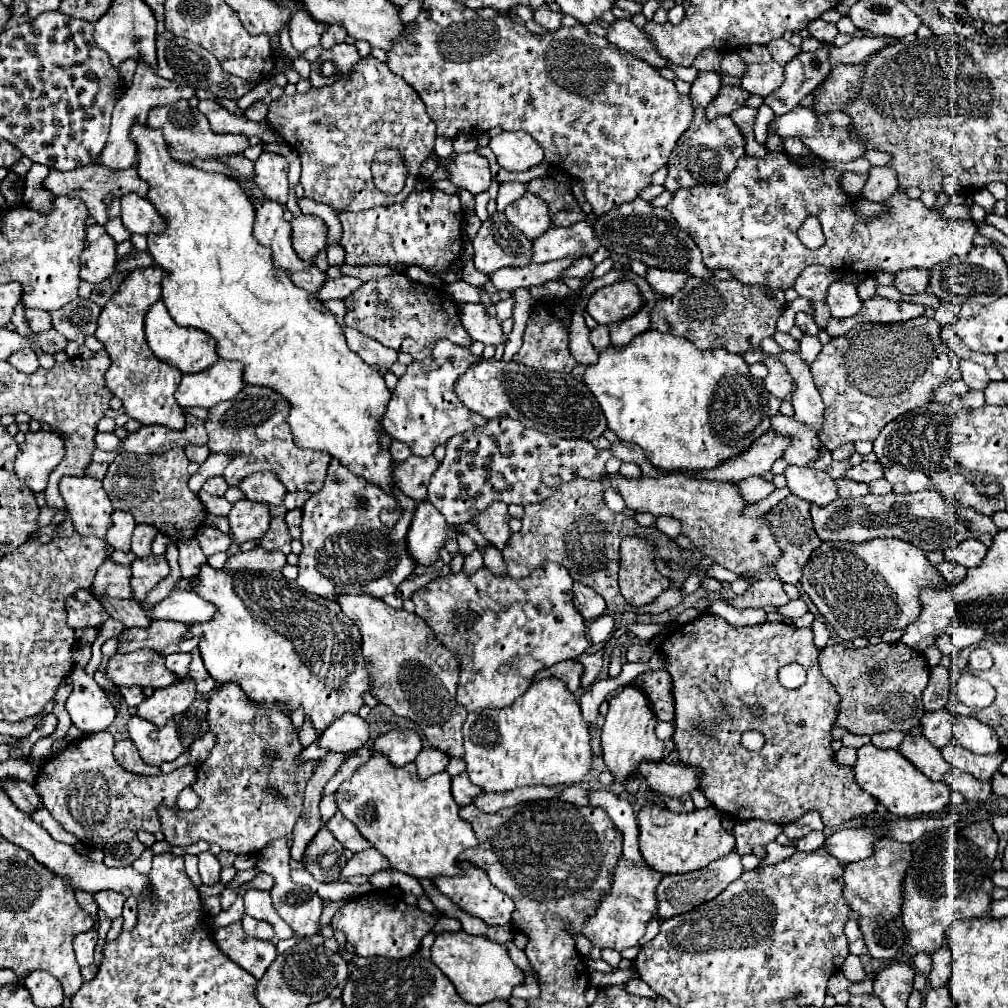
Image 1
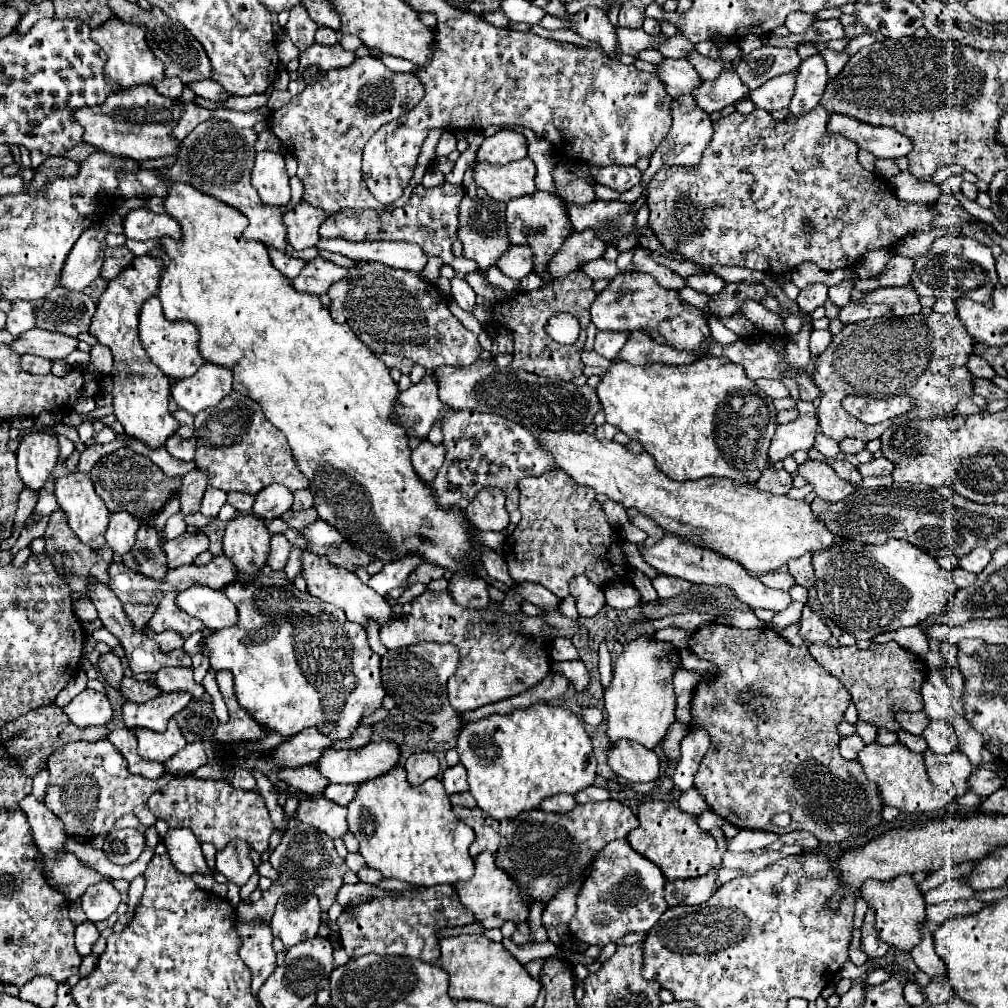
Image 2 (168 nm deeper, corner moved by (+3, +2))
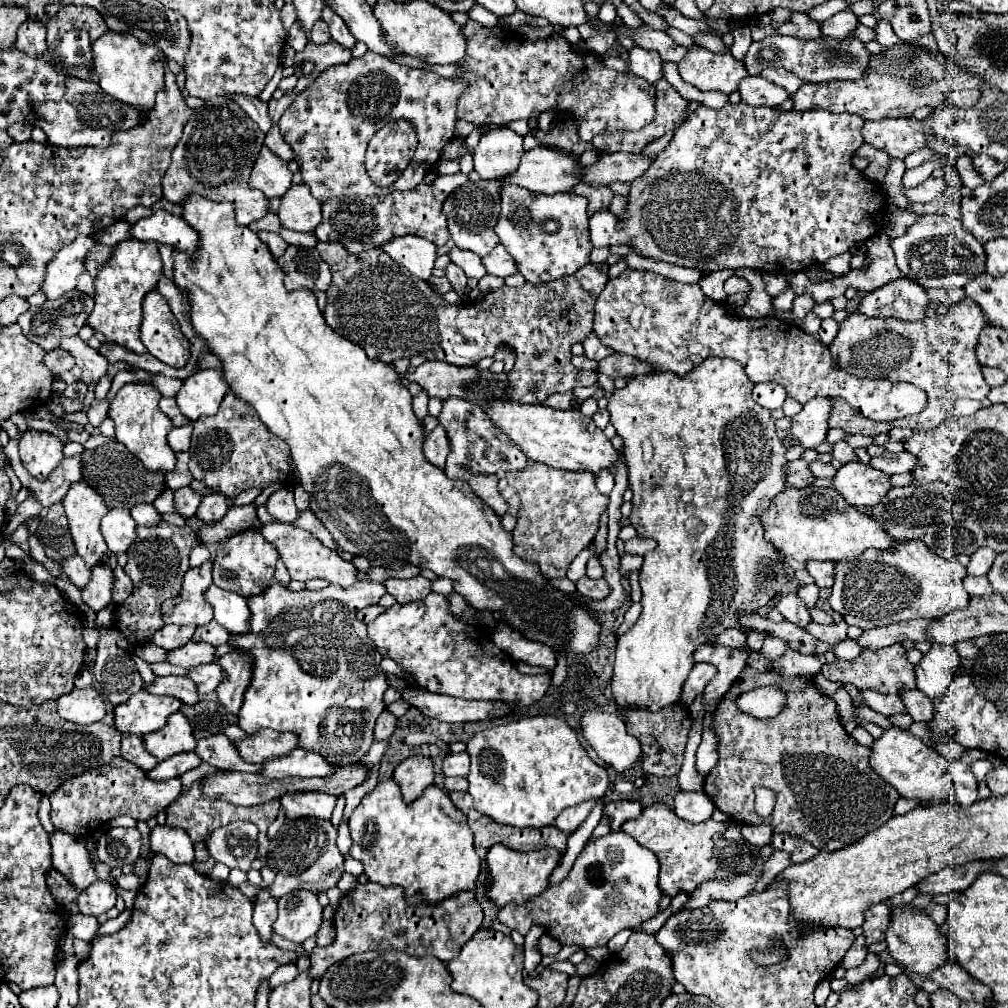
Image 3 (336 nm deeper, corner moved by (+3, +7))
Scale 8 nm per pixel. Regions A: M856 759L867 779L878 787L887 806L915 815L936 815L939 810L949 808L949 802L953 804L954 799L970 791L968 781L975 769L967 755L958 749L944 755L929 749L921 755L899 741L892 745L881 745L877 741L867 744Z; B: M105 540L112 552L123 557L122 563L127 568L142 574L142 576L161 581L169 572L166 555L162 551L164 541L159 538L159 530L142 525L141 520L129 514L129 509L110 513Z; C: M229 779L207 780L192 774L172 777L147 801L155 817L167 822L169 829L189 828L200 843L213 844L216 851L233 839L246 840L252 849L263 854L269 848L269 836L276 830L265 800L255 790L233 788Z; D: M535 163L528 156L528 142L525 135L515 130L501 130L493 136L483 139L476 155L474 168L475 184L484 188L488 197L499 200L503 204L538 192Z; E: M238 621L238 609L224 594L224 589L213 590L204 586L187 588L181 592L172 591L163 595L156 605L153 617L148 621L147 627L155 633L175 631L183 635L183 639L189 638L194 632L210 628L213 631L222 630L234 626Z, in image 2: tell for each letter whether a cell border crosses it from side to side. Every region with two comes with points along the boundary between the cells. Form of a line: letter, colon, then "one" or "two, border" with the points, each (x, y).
A: two, border (922, 755), (928, 777), (953, 799)
B: two, border (142, 525), (136, 530), (134, 542), (123, 556)
C: one
D: two, border (527, 156), (504, 164), (494, 164), (487, 161), (476, 163)
E: two, border (178, 592), (176, 595), (177, 605), (190, 615), (197, 617), (206, 626)

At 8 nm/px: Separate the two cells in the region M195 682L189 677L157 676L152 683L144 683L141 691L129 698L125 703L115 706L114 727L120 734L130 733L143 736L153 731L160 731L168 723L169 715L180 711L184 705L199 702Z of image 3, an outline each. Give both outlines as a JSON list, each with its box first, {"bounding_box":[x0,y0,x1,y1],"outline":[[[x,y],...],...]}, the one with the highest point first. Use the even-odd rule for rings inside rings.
[{"bounding_box":[142,676,200,705],"outline":[[[157,676],[152,683],[143,682],[142,690],[152,695],[175,697],[187,705],[193,705],[200,700],[195,682],[189,677]]]},{"bounding_box":[114,690,183,736],"outline":[[[141,690],[125,703],[115,706],[114,727],[120,734],[139,736],[160,731],[168,723],[169,715],[180,711],[183,705],[175,697],[152,695]]]}]

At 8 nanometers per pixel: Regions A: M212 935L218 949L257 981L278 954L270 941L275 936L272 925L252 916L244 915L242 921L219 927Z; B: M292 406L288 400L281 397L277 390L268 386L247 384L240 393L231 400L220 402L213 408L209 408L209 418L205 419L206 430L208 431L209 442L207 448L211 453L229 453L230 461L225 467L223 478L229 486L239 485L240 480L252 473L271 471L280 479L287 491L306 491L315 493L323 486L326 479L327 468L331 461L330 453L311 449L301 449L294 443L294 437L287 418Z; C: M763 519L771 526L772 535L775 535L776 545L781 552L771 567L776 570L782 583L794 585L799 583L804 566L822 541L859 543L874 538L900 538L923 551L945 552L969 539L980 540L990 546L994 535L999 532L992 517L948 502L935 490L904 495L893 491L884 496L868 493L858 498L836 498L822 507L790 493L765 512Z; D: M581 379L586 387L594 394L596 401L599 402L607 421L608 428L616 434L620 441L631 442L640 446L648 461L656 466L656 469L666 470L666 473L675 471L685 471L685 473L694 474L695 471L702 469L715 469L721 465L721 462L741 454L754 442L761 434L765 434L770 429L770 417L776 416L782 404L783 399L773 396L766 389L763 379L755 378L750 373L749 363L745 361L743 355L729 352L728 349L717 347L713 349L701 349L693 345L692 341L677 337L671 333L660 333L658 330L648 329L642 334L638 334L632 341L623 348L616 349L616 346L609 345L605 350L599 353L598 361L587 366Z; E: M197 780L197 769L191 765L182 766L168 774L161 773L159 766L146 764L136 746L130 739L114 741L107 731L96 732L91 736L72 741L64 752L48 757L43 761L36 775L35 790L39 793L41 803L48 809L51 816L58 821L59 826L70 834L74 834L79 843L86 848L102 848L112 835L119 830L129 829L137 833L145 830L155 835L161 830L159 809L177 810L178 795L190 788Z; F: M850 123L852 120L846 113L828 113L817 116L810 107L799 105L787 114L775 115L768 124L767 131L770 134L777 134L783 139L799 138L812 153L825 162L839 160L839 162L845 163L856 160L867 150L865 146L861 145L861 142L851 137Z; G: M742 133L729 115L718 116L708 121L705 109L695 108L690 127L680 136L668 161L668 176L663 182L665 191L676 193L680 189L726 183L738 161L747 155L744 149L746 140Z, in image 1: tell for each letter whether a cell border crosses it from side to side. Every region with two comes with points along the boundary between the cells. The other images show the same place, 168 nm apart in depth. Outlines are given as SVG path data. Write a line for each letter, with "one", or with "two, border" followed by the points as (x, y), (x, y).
A: two, border (241, 921), (242, 929), (248, 936), (269, 941)
B: one
C: two, border (811, 503), (809, 513), (812, 529), (823, 540)
D: one
E: two, border (115, 741), (112, 754), (124, 768), (136, 774), (161, 773)
F: one
G: one

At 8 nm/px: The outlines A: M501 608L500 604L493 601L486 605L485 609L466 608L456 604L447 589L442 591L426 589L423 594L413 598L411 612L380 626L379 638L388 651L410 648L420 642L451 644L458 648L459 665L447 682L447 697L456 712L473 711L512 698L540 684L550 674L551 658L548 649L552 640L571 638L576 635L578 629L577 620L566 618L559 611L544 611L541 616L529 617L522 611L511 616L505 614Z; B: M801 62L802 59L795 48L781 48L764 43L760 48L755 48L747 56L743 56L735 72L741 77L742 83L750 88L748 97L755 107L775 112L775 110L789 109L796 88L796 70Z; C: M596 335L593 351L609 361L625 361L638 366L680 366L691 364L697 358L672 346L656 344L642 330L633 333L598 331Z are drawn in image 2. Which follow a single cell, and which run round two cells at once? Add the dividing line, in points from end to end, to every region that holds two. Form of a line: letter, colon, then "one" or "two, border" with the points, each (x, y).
A: one
B: two, border (795, 71), (788, 71), (771, 77), (750, 91)
C: two, border (630, 333), (624, 345), (616, 354), (616, 359)

